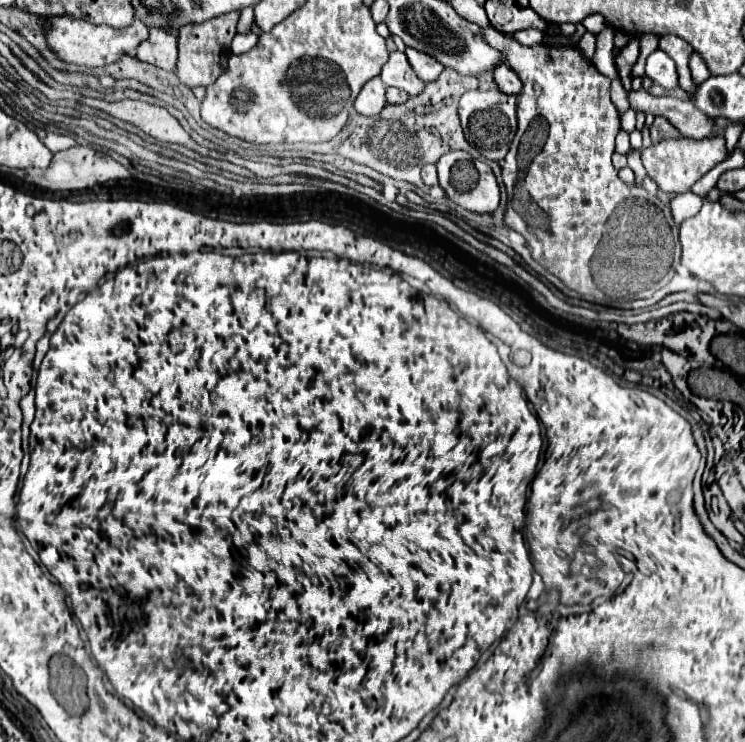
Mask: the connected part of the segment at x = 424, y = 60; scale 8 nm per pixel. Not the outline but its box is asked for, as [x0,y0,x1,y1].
[405,48,443,82]

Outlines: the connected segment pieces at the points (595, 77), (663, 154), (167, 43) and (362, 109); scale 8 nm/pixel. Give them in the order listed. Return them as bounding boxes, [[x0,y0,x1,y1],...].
[[483,28,643,296],[641,134,727,194],[137,30,177,70],[355,78,385,116]]

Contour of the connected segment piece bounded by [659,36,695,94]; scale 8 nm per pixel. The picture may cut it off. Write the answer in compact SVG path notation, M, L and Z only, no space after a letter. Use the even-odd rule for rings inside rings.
M661 36L659 38L659 48L675 60L677 74L679 74L679 84L693 94L695 84L691 80L691 70L689 70L689 58L693 54L693 48L679 36Z

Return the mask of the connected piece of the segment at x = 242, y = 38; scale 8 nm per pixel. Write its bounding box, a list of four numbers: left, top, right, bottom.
[231,32,259,54]

